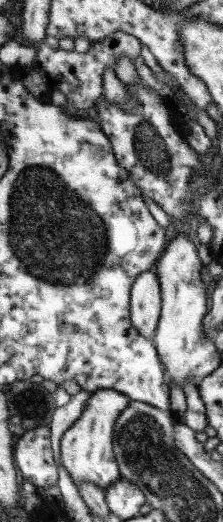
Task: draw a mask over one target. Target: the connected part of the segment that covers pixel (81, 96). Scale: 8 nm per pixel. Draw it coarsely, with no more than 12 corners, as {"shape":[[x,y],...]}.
{"shape":[[118,31],[86,52],[43,41],[32,67],[82,114],[104,94],[104,70],[120,54],[141,57]]}

